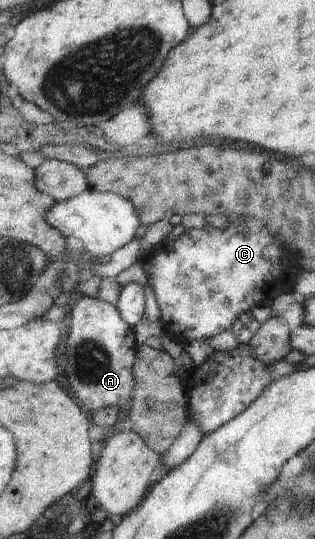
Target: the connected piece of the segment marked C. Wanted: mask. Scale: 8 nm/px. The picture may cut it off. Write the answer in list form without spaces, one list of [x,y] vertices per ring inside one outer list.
[[[234,215],[227,218],[227,228],[219,229],[208,224],[201,228],[186,228],[177,238],[168,235],[157,246],[157,252],[149,261],[148,282],[162,307],[162,321],[168,333],[181,335],[183,342],[189,338],[209,340],[232,329],[238,319],[245,318],[246,311],[260,306],[262,301],[268,301],[270,287],[274,289],[276,279],[282,279],[278,273],[284,273],[286,265],[296,265],[296,255],[290,255],[286,247],[282,247],[280,253],[280,243],[264,221],[250,215],[238,217],[241,219],[238,223],[234,221]]]

